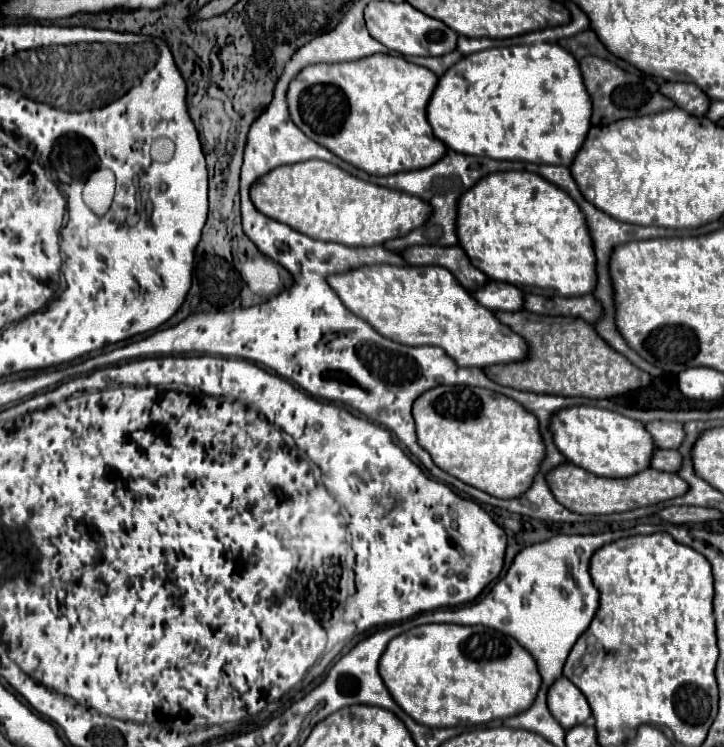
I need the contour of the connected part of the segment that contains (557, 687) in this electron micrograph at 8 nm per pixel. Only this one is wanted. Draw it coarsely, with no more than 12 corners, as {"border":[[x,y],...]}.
{"border":[[565,676],[547,692],[547,706],[565,730],[585,722],[591,708]]}

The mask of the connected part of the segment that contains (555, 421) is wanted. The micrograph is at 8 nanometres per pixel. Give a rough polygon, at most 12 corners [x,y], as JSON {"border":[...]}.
{"border":[[587,404],[549,430],[565,460],[627,478],[655,450],[639,420]]}

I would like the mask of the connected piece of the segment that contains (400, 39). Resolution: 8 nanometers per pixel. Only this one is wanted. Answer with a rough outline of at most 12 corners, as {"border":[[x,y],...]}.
{"border":[[369,2],[365,26],[405,56],[443,56],[449,26],[407,2]]}

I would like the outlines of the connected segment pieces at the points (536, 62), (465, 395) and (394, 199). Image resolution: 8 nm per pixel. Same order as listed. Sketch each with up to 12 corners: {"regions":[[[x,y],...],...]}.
{"regions":[[[557,44],[463,56],[427,104],[449,150],[569,166],[591,98]],[[473,386],[413,402],[447,474],[517,498],[545,446],[533,414]],[[325,160],[273,168],[249,196],[309,238],[383,244],[427,222],[421,198]]]}

